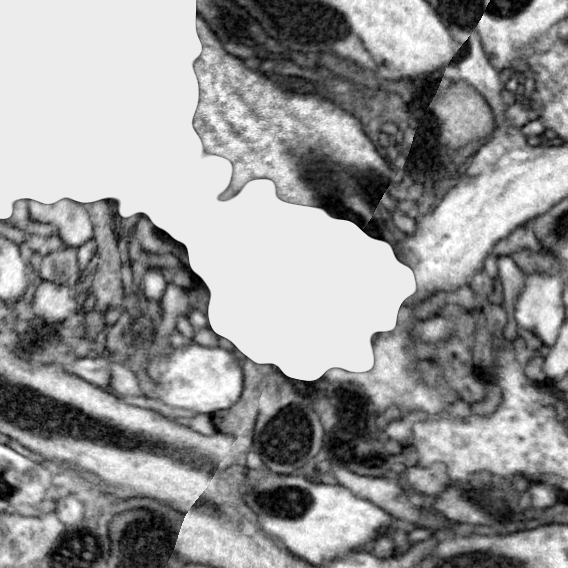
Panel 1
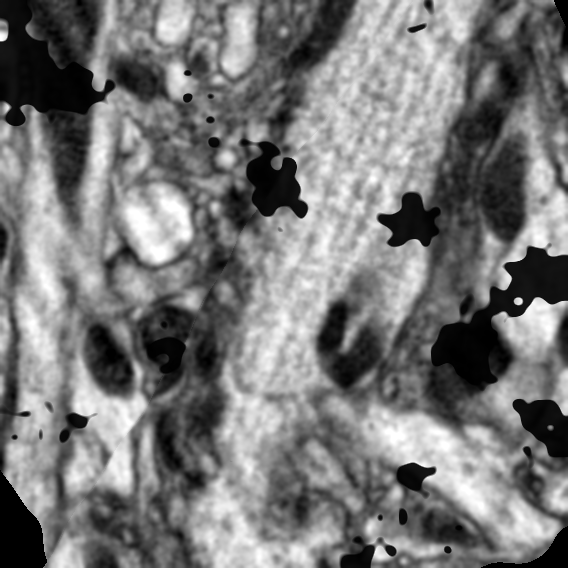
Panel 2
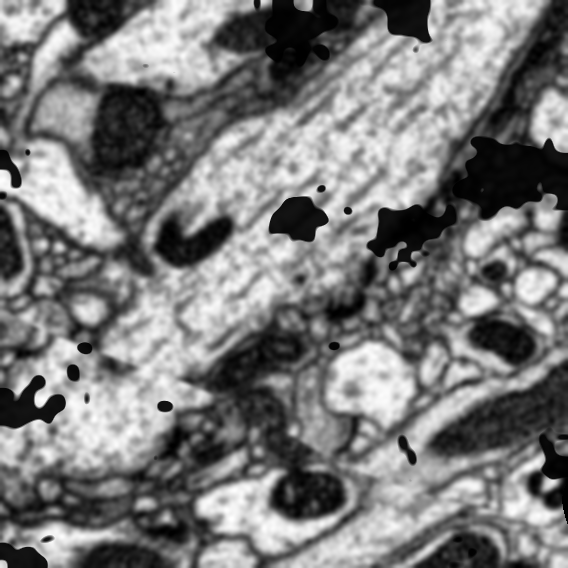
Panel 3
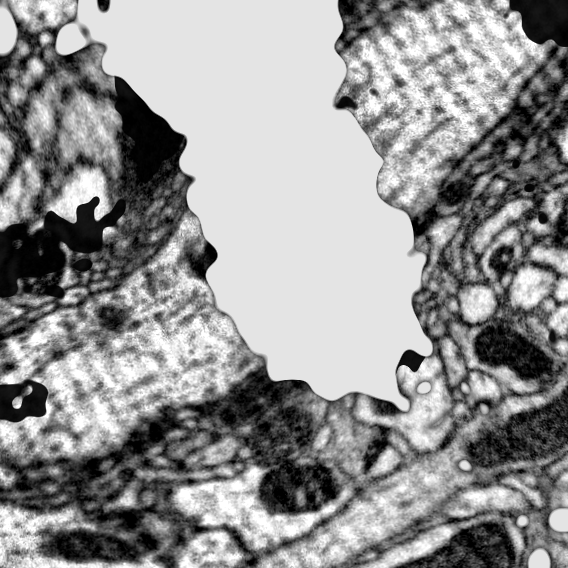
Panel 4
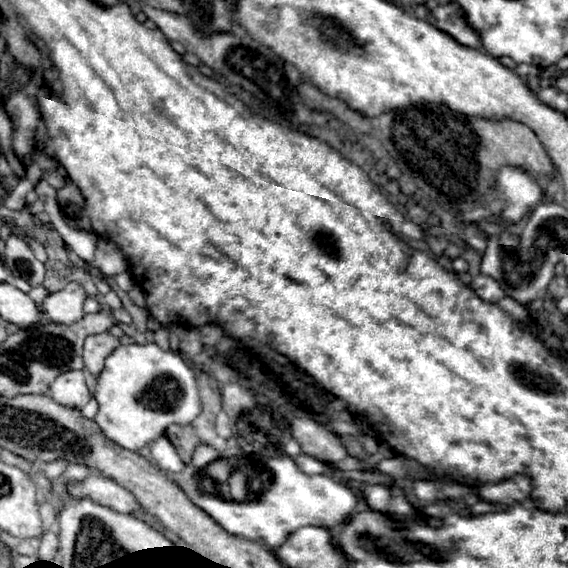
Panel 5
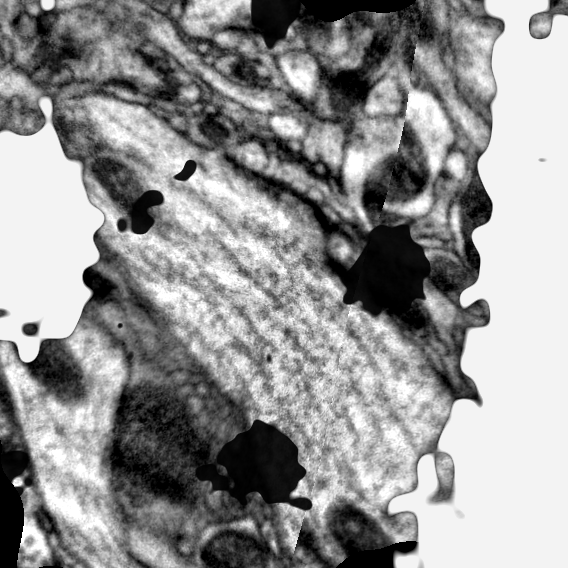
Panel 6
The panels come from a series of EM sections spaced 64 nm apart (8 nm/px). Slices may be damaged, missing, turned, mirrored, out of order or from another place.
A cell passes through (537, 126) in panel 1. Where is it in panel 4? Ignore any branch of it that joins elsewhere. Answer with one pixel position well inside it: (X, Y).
(16, 95)

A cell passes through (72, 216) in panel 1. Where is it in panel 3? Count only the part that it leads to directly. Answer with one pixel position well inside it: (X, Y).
(503, 223)

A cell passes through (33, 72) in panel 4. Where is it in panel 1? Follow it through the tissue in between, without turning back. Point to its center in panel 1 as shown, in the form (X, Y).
(516, 115)

